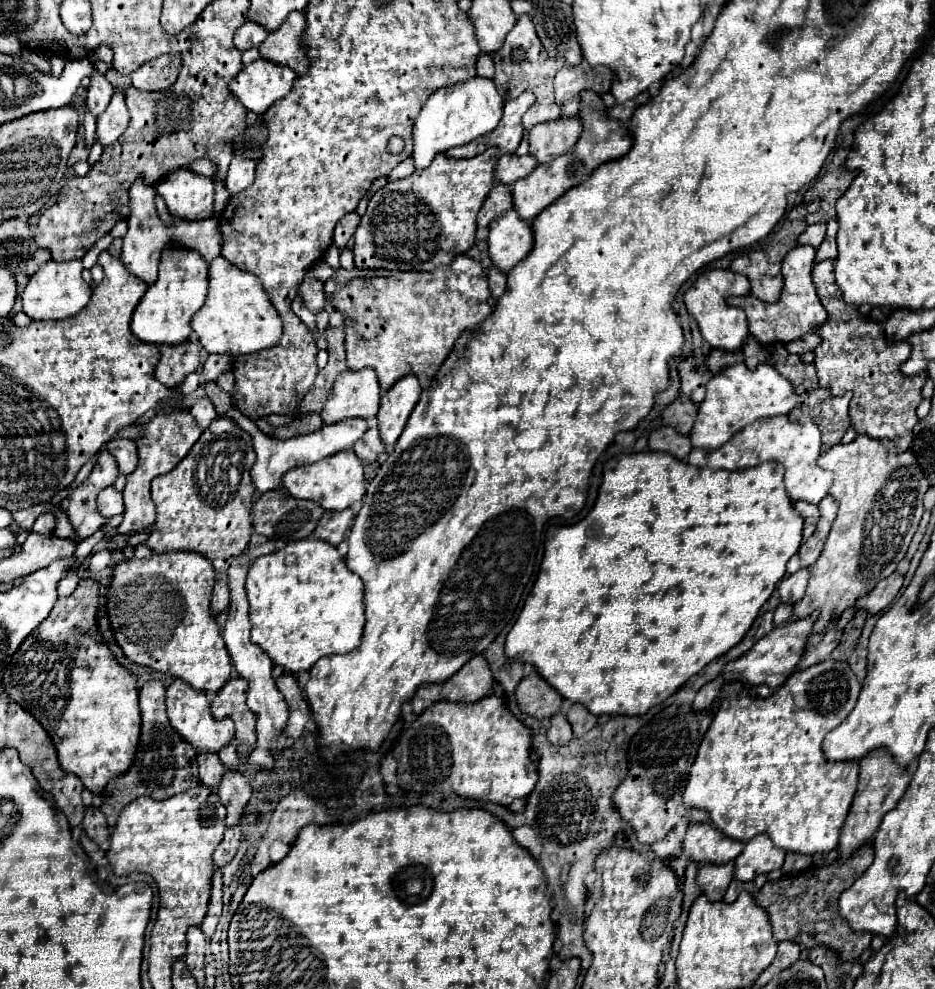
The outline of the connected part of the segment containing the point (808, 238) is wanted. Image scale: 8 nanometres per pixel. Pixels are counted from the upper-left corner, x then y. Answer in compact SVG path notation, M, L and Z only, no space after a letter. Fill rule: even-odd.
M813 223L807 227L807 231L797 239L799 245L811 245L811 247L819 247L821 241L825 237L825 223Z

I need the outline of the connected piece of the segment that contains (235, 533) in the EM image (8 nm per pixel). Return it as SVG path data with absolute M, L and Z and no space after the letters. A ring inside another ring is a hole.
M217 417L191 447L191 451L165 475L151 481L151 497L157 507L155 531L146 544L155 553L169 551L199 551L213 559L215 587L211 597L213 613L219 615L229 605L229 577L227 569L249 543L251 527L251 497L253 483L249 469L255 453L251 435L247 435L231 417Z

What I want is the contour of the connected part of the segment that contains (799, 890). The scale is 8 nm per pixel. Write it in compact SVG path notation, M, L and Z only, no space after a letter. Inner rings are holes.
M869 841L861 849L857 849L845 863L831 863L821 867L811 867L809 871L797 877L783 877L779 881L769 881L761 893L757 895L757 903L765 907L769 913L775 941L793 941L805 943L805 947L829 947L843 961L855 961L861 953L869 947L871 935L869 933L855 933L845 927L845 921L839 915L839 895L849 889L849 885L873 863L873 843ZM853 875L853 881L851 881Z

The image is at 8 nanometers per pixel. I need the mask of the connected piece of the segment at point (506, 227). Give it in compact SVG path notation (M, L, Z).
M507 211L505 215L489 223L487 245L493 265L499 271L507 273L511 267L515 267L517 261L521 261L531 251L531 225L525 223L515 211Z

